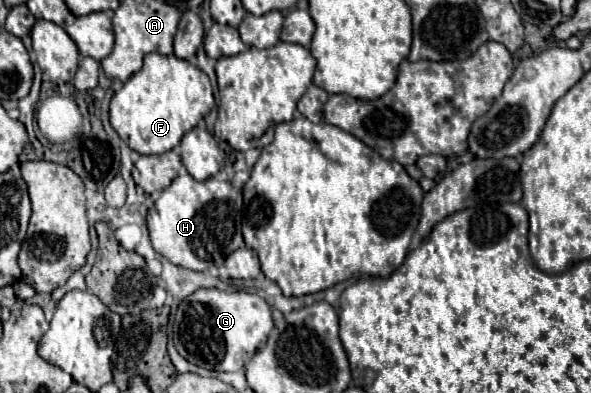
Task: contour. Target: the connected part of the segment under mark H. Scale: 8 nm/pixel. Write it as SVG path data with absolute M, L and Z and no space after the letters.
M183 166L147 213L151 244L165 260L189 270L207 270L211 262L221 266L227 254L245 246L241 236L241 210L243 194L239 188L219 178L199 182Z

